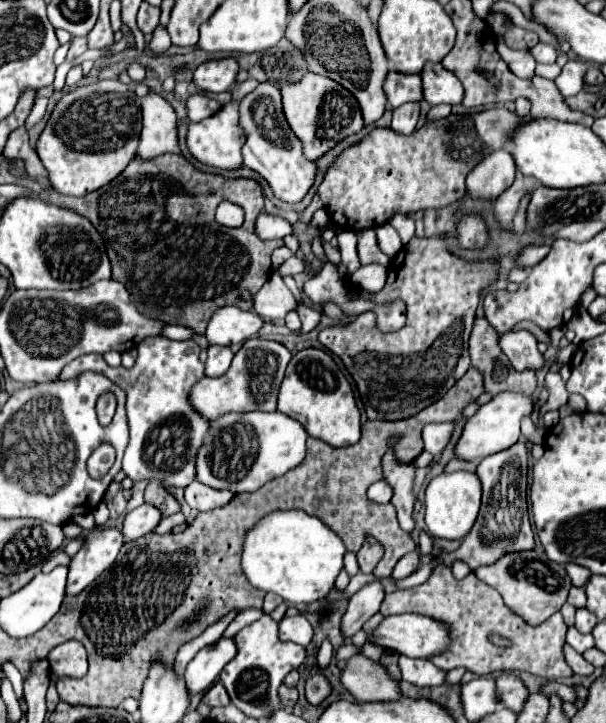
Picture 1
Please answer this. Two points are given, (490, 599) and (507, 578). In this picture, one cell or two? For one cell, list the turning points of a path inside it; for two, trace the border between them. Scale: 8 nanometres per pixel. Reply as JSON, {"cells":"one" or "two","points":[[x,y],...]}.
{"cells":"two","points":[[474,571],[475,576],[481,582],[485,582],[485,584],[497,590],[503,597],[504,603],[529,626],[540,626],[547,618],[560,612]]}

